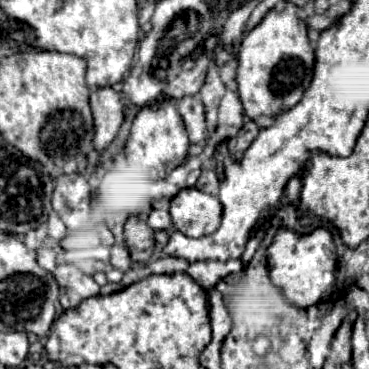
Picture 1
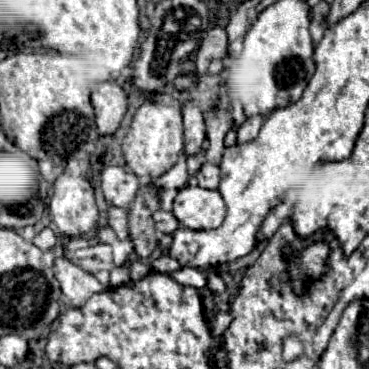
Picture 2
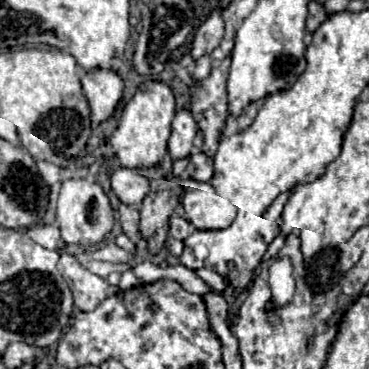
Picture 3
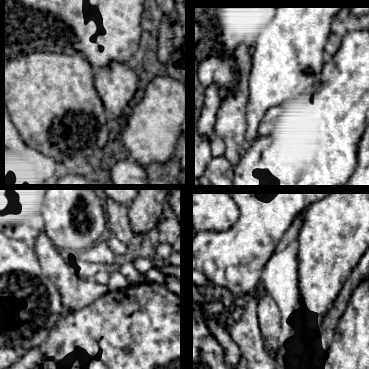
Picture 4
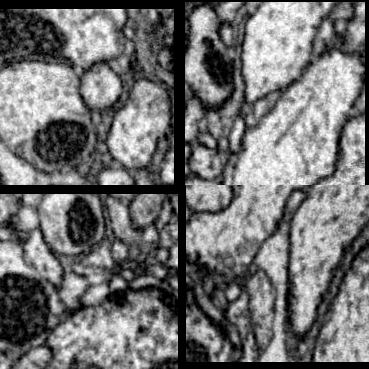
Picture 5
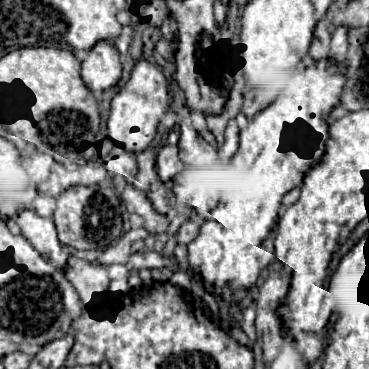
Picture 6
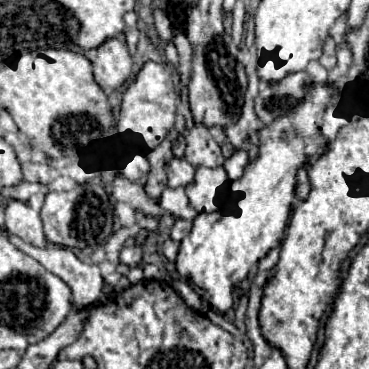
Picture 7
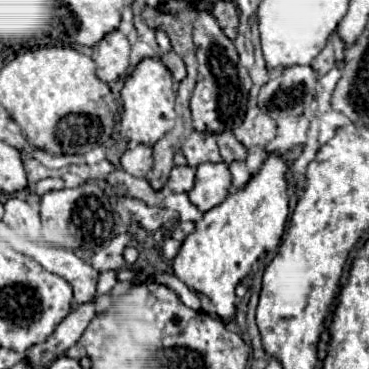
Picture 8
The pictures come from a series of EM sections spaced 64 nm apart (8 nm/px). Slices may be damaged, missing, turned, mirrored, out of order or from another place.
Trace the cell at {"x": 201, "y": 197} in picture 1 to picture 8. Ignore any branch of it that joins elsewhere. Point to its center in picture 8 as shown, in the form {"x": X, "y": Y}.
{"x": 213, "y": 180}

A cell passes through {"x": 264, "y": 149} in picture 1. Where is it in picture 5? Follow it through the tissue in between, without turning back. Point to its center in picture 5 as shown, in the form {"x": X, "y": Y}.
{"x": 289, "y": 151}

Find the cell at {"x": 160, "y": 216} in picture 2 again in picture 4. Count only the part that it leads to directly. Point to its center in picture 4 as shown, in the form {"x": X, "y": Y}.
{"x": 171, "y": 229}

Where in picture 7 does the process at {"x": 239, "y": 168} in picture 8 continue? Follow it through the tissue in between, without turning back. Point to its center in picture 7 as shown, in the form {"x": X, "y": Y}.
{"x": 235, "y": 166}

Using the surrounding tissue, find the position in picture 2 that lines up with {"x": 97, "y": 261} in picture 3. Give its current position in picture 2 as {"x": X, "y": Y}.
{"x": 88, "y": 257}

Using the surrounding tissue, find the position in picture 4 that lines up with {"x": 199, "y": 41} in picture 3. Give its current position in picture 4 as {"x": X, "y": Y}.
{"x": 218, "y": 52}

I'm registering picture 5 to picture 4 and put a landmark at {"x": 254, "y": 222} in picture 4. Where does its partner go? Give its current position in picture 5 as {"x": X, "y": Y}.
{"x": 247, "y": 205}

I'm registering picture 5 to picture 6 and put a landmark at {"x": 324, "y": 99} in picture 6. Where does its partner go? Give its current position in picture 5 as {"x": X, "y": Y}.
{"x": 330, "y": 105}

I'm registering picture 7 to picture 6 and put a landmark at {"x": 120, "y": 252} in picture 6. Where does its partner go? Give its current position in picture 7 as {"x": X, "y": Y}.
{"x": 110, "y": 248}

